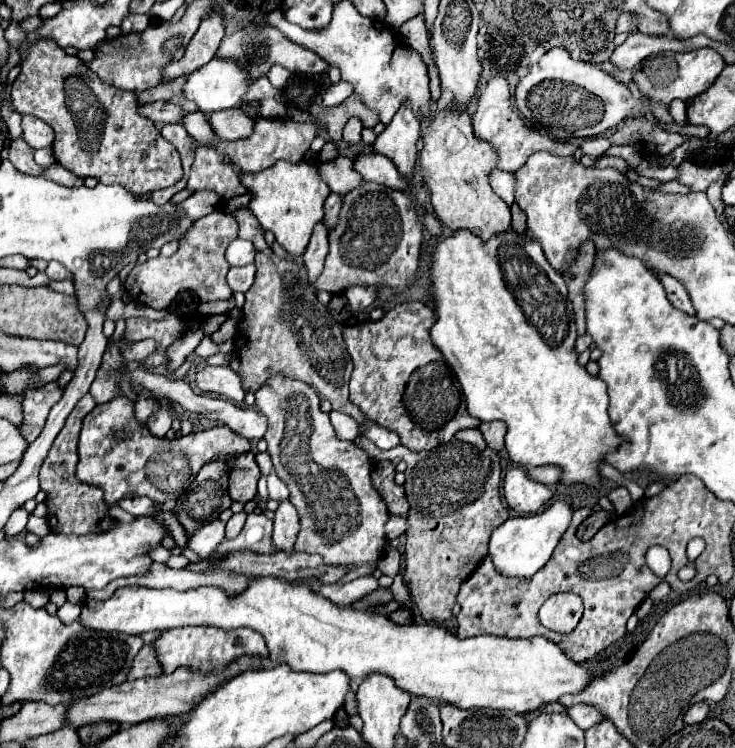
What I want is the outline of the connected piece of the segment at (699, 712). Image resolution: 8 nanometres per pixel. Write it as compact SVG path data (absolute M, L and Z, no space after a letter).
M697 703L693 705L687 713L685 713L685 725L695 725L695 723L701 723L707 719L707 711L709 711L709 705L707 703Z

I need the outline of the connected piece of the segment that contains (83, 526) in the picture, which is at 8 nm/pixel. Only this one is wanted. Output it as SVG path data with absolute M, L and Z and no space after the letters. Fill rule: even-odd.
M89 393L75 405L75 409L71 411L71 415L65 421L65 427L61 429L61 433L53 441L51 451L49 451L43 467L41 467L41 473L39 473L41 489L49 493L49 497L47 497L45 503L49 507L47 523L49 523L49 527L51 527L53 533L63 533L63 535L89 535L89 533L99 531L99 527L97 527L99 521L107 517L109 505L103 499L103 489L97 487L97 485L81 483L75 477L75 467L77 467L77 461L79 461L79 457L77 457L79 431L81 431L81 425L83 425L85 415L91 413L91 409L95 405L97 403L93 401L93 397ZM101 503L103 503L103 513L101 513Z

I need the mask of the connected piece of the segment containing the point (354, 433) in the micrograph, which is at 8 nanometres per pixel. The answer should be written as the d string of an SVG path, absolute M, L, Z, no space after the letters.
M331 411L331 425L335 427L339 439L355 441L359 437L359 427L357 427L355 419L351 419L349 415L343 415L339 411Z

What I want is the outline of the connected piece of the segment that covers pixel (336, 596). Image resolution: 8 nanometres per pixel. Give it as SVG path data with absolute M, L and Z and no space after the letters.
M365 575L365 577L359 577L351 583L345 583L345 585L321 585L319 581L305 581L305 585L309 585L315 593L327 597L331 603L335 605L341 605L341 607L347 607L347 605L353 605L357 603L359 599L363 599L363 595L369 595L371 591L377 591L377 579L373 575Z

